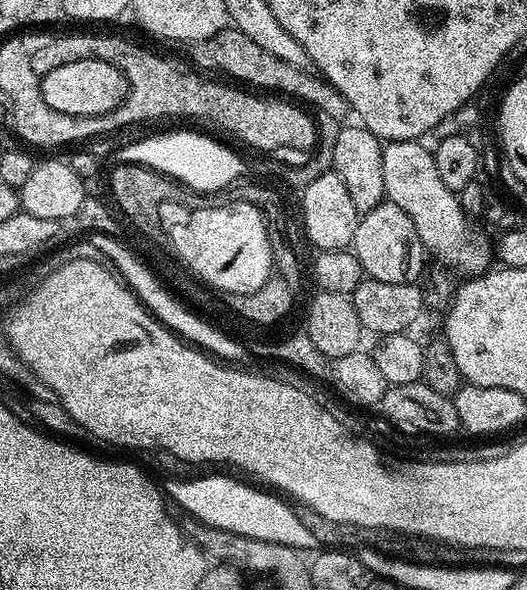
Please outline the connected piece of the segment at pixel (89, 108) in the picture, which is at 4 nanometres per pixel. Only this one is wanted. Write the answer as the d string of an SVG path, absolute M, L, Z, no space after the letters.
M98 59L71 61L41 75L43 101L59 113L68 115L107 115L115 110L127 97L129 82L115 65Z

